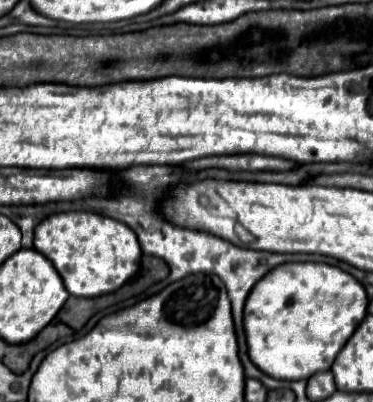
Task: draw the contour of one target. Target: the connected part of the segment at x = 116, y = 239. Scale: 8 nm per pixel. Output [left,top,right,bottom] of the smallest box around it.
[35,212,141,298]

